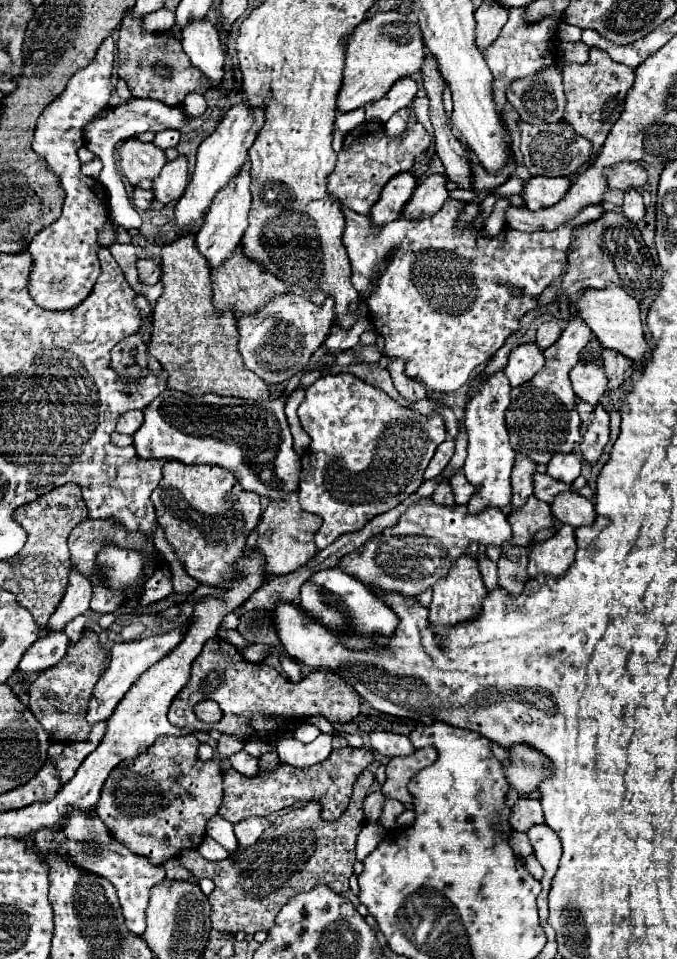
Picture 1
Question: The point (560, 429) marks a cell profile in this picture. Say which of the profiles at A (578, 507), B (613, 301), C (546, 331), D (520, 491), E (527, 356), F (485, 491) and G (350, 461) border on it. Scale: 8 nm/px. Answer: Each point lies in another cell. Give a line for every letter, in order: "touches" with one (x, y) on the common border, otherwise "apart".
A: apart
B: touches (583, 320)
C: touches (554, 342)
D: touches (529, 458)
E: touches (541, 367)
F: touches (507, 429)
G: apart

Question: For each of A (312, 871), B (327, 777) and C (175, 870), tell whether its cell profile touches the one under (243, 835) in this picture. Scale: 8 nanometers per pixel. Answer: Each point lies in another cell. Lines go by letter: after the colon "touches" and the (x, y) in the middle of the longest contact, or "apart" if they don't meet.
A: touches (258, 838)
B: touches (250, 818)
C: apart

